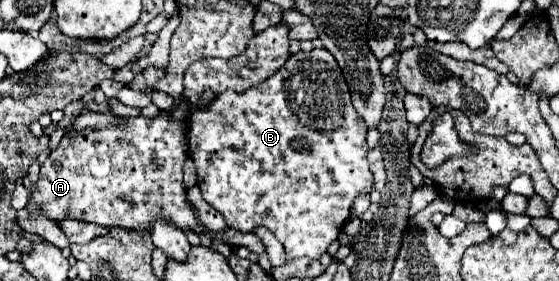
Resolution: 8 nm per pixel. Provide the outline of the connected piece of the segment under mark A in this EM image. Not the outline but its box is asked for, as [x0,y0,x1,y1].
[29,112,203,234]

